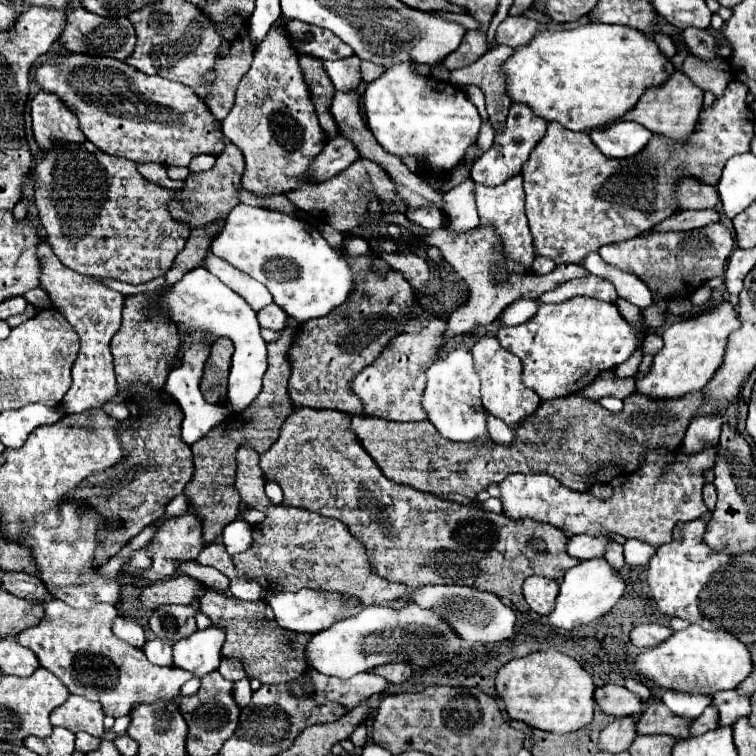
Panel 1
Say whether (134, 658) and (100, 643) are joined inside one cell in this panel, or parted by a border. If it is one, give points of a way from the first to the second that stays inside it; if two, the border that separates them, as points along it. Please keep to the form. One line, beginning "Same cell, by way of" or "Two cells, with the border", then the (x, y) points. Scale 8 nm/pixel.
Same cell, by way of (119, 648)

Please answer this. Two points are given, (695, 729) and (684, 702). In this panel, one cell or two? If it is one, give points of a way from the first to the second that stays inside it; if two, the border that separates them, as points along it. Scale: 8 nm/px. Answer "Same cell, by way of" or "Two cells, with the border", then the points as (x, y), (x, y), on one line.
Two cells, with the border (691, 722), (698, 719), (698, 717), (700, 717), (700, 715), (702, 715), (702, 713), (709, 706), (711, 706)

